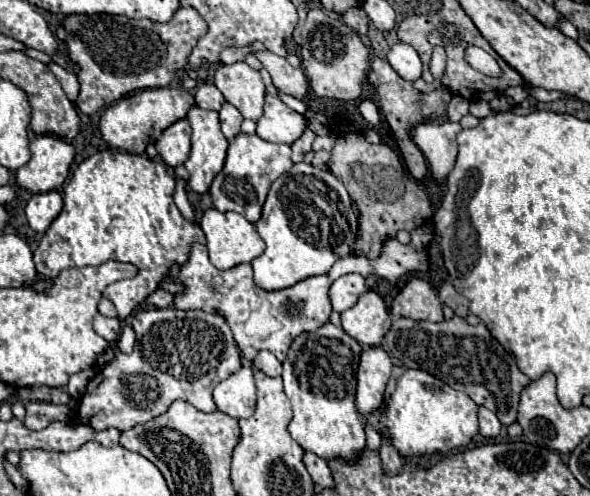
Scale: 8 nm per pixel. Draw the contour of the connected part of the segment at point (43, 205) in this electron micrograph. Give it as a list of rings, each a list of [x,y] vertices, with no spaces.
[[[57,192],[33,194],[31,200],[25,206],[27,222],[35,232],[43,234],[49,228],[49,224],[57,218],[61,208],[63,208],[63,200],[61,200],[61,196]]]

